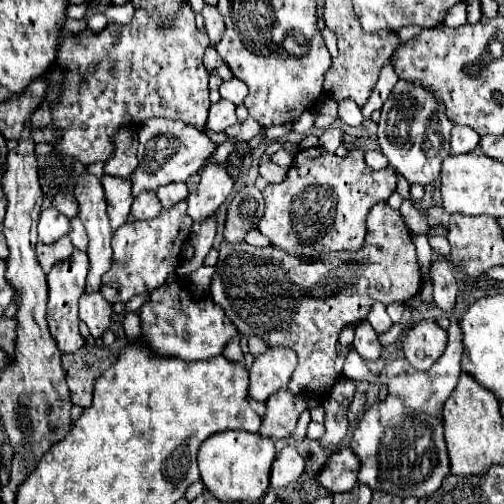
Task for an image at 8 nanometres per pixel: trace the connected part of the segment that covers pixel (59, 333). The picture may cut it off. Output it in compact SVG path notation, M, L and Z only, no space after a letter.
M74 251L70 259L58 263L52 267L52 271L46 275L48 279L48 311L46 321L52 337L56 339L56 345L62 353L76 353L86 343L84 337L78 331L78 299L82 297L86 289L86 275L88 275L88 255L84 251Z

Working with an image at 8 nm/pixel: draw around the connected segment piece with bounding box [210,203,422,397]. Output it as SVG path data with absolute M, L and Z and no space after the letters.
M378 203L370 209L366 217L366 239L356 251L336 251L326 253L322 259L300 259L284 253L278 247L252 247L248 243L228 243L222 241L220 257L216 263L216 275L210 281L210 297L216 305L220 305L226 317L236 325L238 333L244 337L260 337L270 347L290 347L298 355L298 367L288 385L290 391L310 391L318 397L324 397L326 389L332 387L338 377L334 371L334 361L338 357L336 343L338 335L348 325L358 325L368 317L372 303L382 301L390 303L406 303L420 293L422 277L420 265L416 257L416 249L406 229L400 211L392 209L388 203Z

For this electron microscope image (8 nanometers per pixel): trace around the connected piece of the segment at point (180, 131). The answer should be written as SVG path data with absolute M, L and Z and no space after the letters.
M148 119L138 125L138 155L140 165L130 177L134 189L132 193L138 195L142 191L156 191L160 185L174 183L174 181L186 181L194 173L202 171L210 159L210 155L216 151L216 143L196 127L176 121L176 119Z

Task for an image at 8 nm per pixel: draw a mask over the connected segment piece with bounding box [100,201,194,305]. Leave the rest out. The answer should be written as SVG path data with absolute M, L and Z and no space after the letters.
M186 201L162 209L158 217L134 221L118 227L112 235L112 267L102 275L100 293L108 303L126 303L134 295L150 293L166 283L168 275L176 271L182 261L182 247L188 243L192 219L186 213Z

